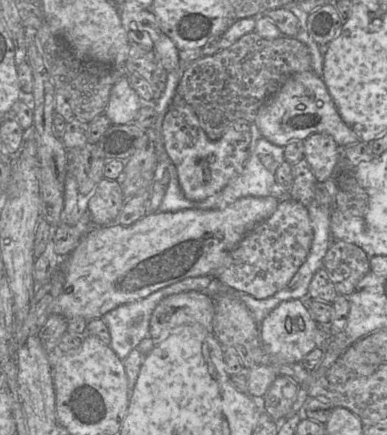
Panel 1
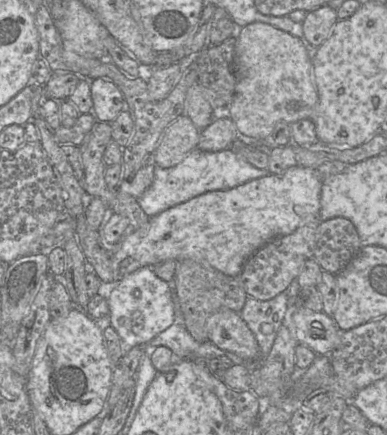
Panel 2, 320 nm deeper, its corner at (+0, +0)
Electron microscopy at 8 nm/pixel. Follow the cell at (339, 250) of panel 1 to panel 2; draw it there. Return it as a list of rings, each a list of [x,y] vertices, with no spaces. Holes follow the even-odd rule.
[[[347,218],[320,221],[314,259],[323,271],[338,274],[362,247],[354,224]]]

